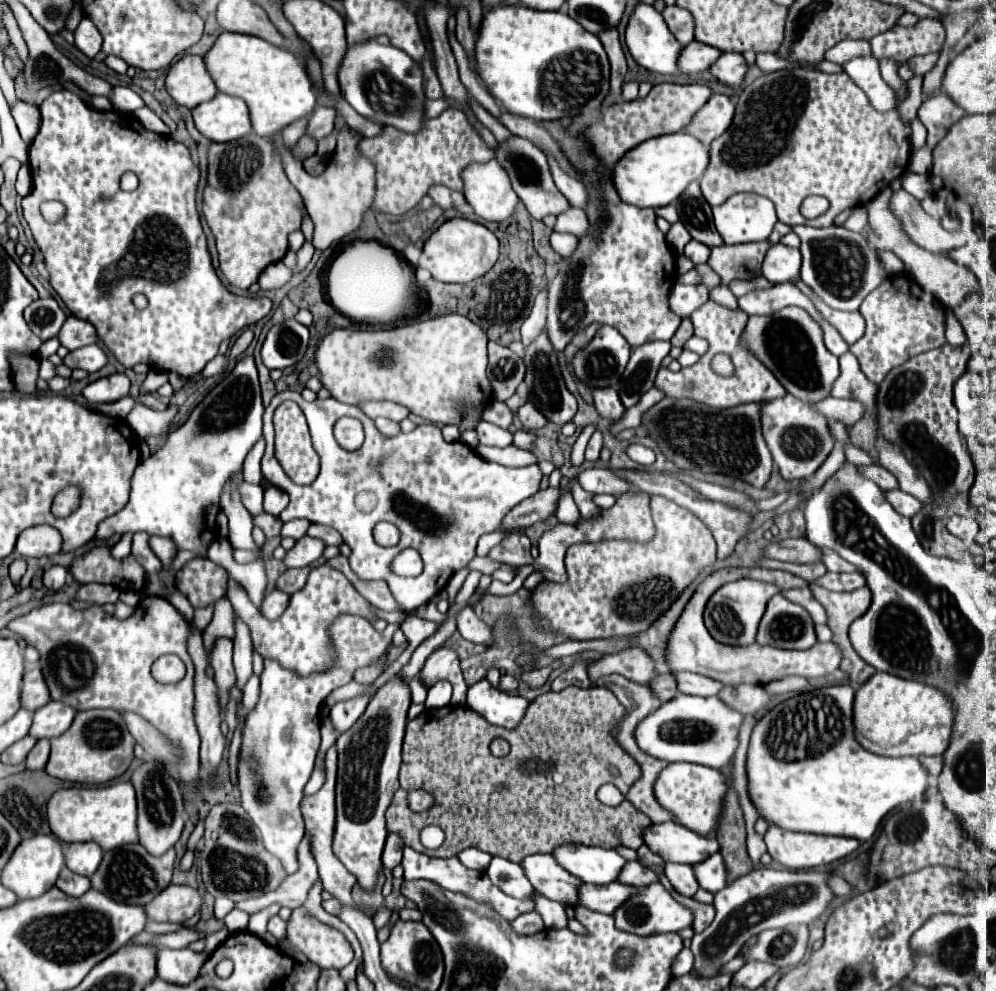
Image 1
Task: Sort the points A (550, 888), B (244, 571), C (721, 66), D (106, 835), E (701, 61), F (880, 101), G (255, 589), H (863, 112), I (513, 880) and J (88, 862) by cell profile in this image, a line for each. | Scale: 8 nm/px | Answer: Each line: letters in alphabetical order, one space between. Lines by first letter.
A
B G
C
D
E
F
H
I
J

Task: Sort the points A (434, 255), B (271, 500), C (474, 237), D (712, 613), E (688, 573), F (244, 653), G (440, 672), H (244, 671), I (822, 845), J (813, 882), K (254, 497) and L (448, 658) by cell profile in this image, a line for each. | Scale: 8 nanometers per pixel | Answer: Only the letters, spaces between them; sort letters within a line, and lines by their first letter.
A C
B
D
E
F H
G L
I
J
K

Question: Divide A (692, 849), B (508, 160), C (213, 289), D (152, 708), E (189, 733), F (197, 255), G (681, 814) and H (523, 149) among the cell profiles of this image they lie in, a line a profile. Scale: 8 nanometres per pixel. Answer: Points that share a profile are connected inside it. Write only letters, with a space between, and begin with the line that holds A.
A
B H
C F
D E
G

